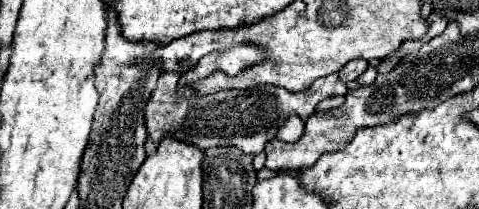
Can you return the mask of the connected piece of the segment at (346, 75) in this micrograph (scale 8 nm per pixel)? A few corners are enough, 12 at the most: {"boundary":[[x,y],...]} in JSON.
{"boundary":[[351,60],[339,70],[343,82],[357,80],[365,72],[365,60]]}

